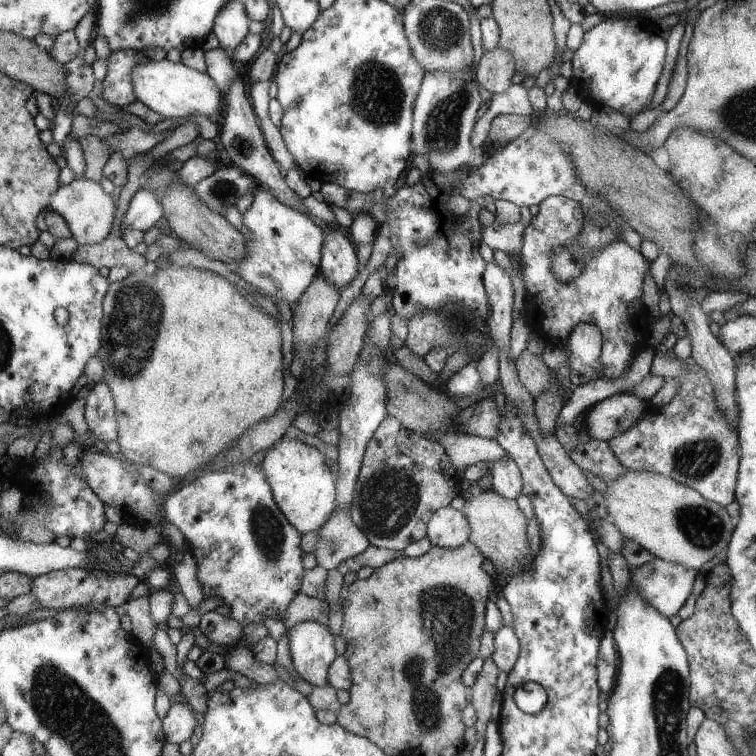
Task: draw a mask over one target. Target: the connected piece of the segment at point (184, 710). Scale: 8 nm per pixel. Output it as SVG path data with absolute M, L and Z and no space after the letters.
M181 703L172 704L162 721L165 722L165 734L169 742L178 746L191 738L198 724L192 708Z

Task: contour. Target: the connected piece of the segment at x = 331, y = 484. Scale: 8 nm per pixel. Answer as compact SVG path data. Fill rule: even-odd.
M285 436L280 442L276 442L270 451L260 455L260 466L269 480L273 497L281 513L285 514L290 525L296 528L298 533L304 535L308 532L317 532L338 508L336 477L331 473L331 468L326 465L326 457L316 448Z

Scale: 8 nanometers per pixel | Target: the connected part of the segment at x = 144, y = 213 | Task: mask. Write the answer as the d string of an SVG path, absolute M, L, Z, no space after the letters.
M143 187L134 194L128 212L122 218L120 233L127 231L145 232L154 227L163 217L163 209L157 197Z

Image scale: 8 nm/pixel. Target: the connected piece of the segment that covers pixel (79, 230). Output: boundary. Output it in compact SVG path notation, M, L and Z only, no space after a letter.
M75 179L67 186L61 186L53 193L48 209L64 218L72 237L78 245L102 243L112 230L116 216L116 202L111 194L104 192L100 183L87 179Z

